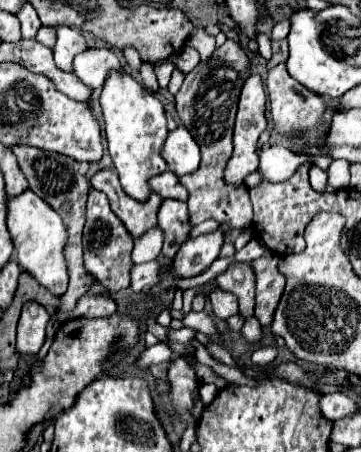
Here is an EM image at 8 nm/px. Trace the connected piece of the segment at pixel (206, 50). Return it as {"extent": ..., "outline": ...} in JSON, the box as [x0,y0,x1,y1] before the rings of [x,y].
{"extent":[188,29,216,59],"outline":[[[194,29],[188,37],[188,45],[194,47],[202,59],[208,59],[212,55],[212,51],[216,49],[216,41],[214,37],[210,37],[204,29]]]}

